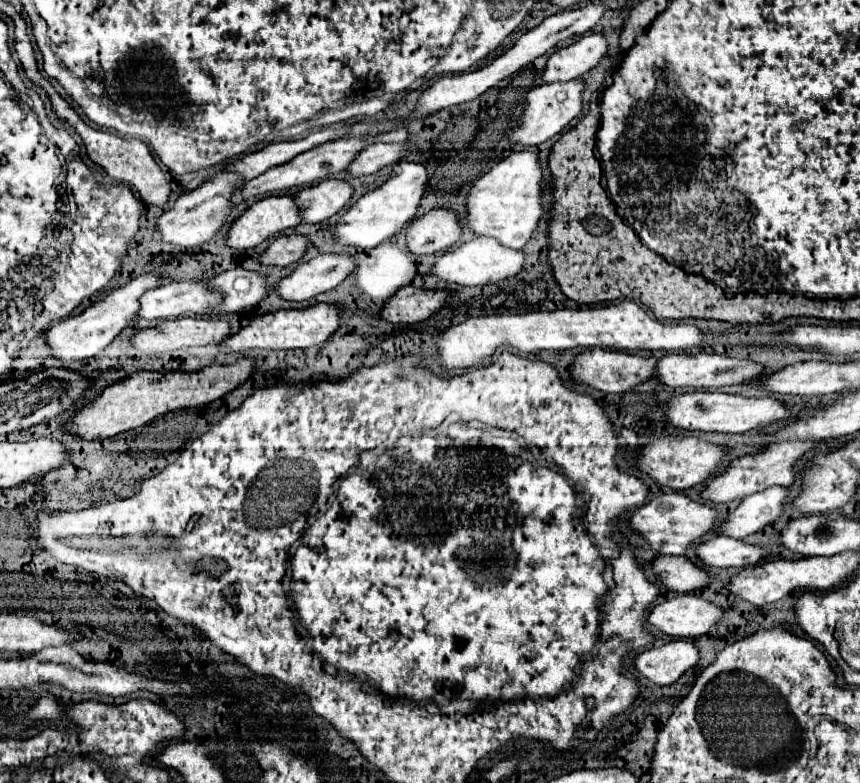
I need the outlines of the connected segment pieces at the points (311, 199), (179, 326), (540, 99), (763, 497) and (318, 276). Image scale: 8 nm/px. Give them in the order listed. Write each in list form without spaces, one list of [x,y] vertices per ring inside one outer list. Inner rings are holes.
[[[323,179],[297,193],[303,223],[323,223],[343,211],[353,197],[353,187],[341,179]]]
[[[171,319],[145,327],[133,339],[143,353],[167,353],[193,345],[217,345],[231,333],[231,325],[221,319]]]
[[[573,79],[567,83],[545,83],[529,91],[527,103],[525,103],[525,113],[515,129],[511,129],[511,139],[517,145],[537,145],[553,135],[557,135],[565,125],[571,123],[581,111],[583,111],[583,91],[585,91],[585,81]]]
[[[781,485],[767,487],[765,491],[753,493],[743,499],[743,503],[729,515],[729,519],[717,529],[721,535],[733,539],[745,539],[757,533],[765,525],[771,525],[783,515],[783,507],[789,499],[789,489]]]
[[[321,253],[285,277],[277,291],[283,299],[303,301],[337,287],[355,269],[355,257],[349,253]]]

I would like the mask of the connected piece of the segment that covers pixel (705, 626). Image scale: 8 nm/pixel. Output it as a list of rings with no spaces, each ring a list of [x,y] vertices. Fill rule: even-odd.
[[[679,595],[655,605],[647,621],[667,635],[695,639],[717,627],[723,615],[725,611],[721,607],[699,595]]]

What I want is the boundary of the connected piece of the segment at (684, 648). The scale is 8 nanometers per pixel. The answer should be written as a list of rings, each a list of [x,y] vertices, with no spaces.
[[[671,641],[663,647],[643,651],[635,657],[635,667],[657,685],[675,683],[699,661],[699,649],[689,641]]]

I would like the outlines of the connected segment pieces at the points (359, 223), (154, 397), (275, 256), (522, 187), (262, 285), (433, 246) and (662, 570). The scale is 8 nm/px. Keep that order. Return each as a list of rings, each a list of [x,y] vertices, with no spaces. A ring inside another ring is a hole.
[[[401,161],[401,173],[385,181],[381,187],[365,193],[357,203],[349,207],[335,223],[335,241],[341,245],[353,245],[361,249],[375,247],[385,239],[399,233],[419,211],[421,199],[429,185],[429,173],[423,163]]]
[[[241,357],[231,365],[219,365],[213,361],[201,371],[195,373],[183,373],[183,371],[171,371],[171,373],[153,373],[153,371],[139,371],[129,375],[125,381],[107,387],[89,407],[85,407],[77,417],[73,417],[67,423],[67,429],[71,433],[77,433],[85,439],[105,439],[113,437],[121,431],[135,429],[139,425],[145,425],[153,421],[159,415],[165,415],[175,409],[183,407],[199,407],[207,405],[225,393],[233,391],[241,383],[245,383],[251,373],[255,371],[255,357]]]
[[[295,233],[293,235],[281,235],[261,255],[261,263],[281,265],[281,267],[297,263],[305,255],[307,243],[309,243],[309,237],[305,237],[305,235],[295,235]]]
[[[513,151],[507,159],[497,163],[489,173],[475,181],[467,199],[467,221],[477,235],[499,239],[505,247],[521,249],[537,229],[543,217],[543,171],[535,151]]]
[[[243,267],[213,277],[211,287],[219,287],[219,291],[225,291],[225,299],[215,313],[243,311],[247,307],[257,305],[269,293],[267,277]]]
[[[433,209],[417,217],[407,229],[407,245],[413,253],[437,253],[453,247],[463,235],[461,221],[453,209]]]
[[[659,555],[653,561],[653,569],[659,581],[679,593],[693,593],[697,589],[709,587],[713,581],[713,575],[707,569],[695,565],[685,555]]]

